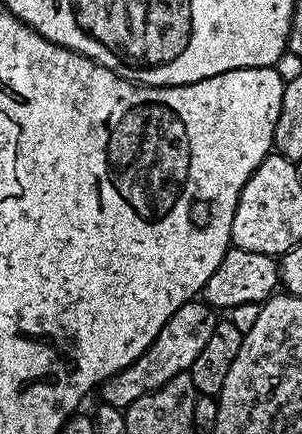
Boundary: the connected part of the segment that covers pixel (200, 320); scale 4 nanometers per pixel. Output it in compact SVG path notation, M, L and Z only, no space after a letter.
M201 298L189 300L187 304L180 306L180 310L176 310L176 314L172 314L172 318L164 322L149 350L140 354L140 358L136 358L132 366L120 370L100 385L101 403L113 408L128 409L138 398L160 390L174 376L189 371L200 350L204 350L208 338L212 338L212 330L216 330L219 319L219 313Z

